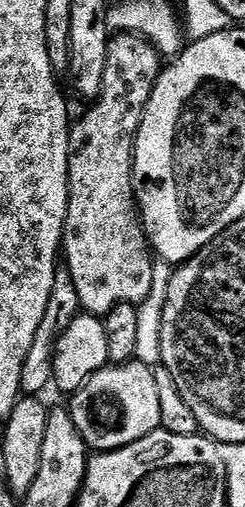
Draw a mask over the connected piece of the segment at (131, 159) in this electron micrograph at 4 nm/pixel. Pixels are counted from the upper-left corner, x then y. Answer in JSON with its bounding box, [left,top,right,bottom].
[61,34,161,316]

